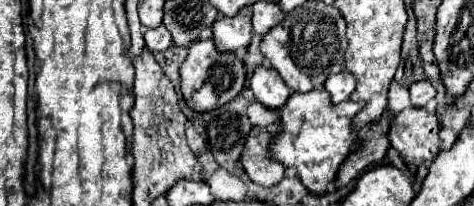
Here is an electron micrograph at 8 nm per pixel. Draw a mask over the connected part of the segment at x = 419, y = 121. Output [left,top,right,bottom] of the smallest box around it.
[389,108,439,166]

